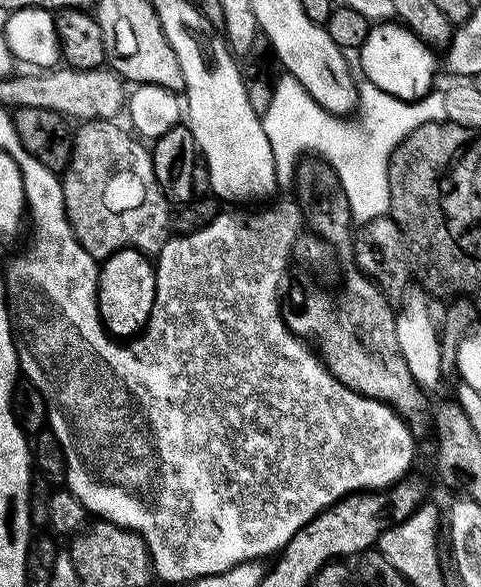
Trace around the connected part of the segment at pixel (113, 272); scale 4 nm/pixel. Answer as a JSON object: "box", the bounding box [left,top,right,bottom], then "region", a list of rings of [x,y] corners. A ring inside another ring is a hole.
{"box":[97,249,157,339],"region":[[[120,249],[105,258],[97,274],[97,314],[106,334],[113,339],[136,338],[149,323],[156,290],[157,270],[146,254]]]}

